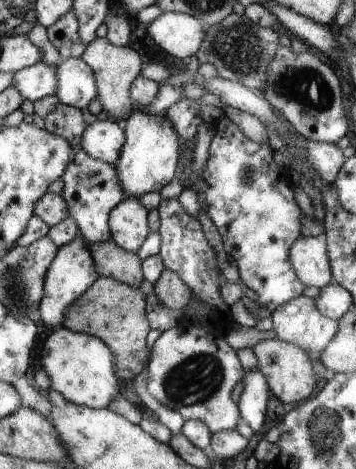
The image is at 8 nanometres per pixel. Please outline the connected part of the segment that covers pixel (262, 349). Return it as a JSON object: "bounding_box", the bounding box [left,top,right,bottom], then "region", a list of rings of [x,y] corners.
{"bounding_box":[251,338,317,405],"region":[[[275,338],[260,340],[251,349],[255,353],[255,357],[257,357],[259,369],[263,371],[267,383],[270,384],[271,391],[274,392],[279,401],[291,405],[291,403],[305,401],[307,397],[313,395],[313,391],[317,387],[317,379],[315,379],[313,363],[309,361],[307,353],[301,347]]]}

